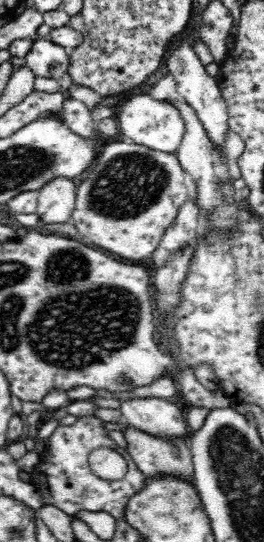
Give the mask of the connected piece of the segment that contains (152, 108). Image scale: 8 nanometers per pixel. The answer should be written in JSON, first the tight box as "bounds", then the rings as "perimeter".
{"bounds":[117,92,186,153],"perimeter":[[[149,92],[130,96],[117,114],[118,129],[121,137],[131,137],[135,144],[148,146],[159,152],[176,153],[186,131],[184,118],[176,105],[168,100],[154,98]]]}

